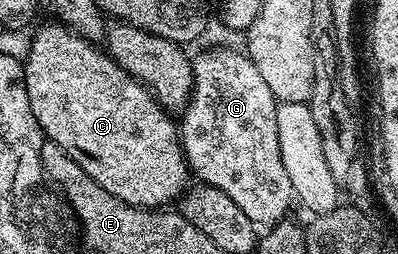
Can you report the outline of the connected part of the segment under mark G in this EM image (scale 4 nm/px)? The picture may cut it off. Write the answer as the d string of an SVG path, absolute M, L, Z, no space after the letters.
M211 49L208 55L195 55L191 68L195 78L193 98L181 119L181 142L187 156L187 166L200 175L208 187L221 189L225 197L245 213L256 225L274 225L288 218L291 203L295 199L293 181L285 173L285 161L281 161L281 145L277 141L277 100L265 85L265 77L257 73L257 65L246 54L218 55Z

